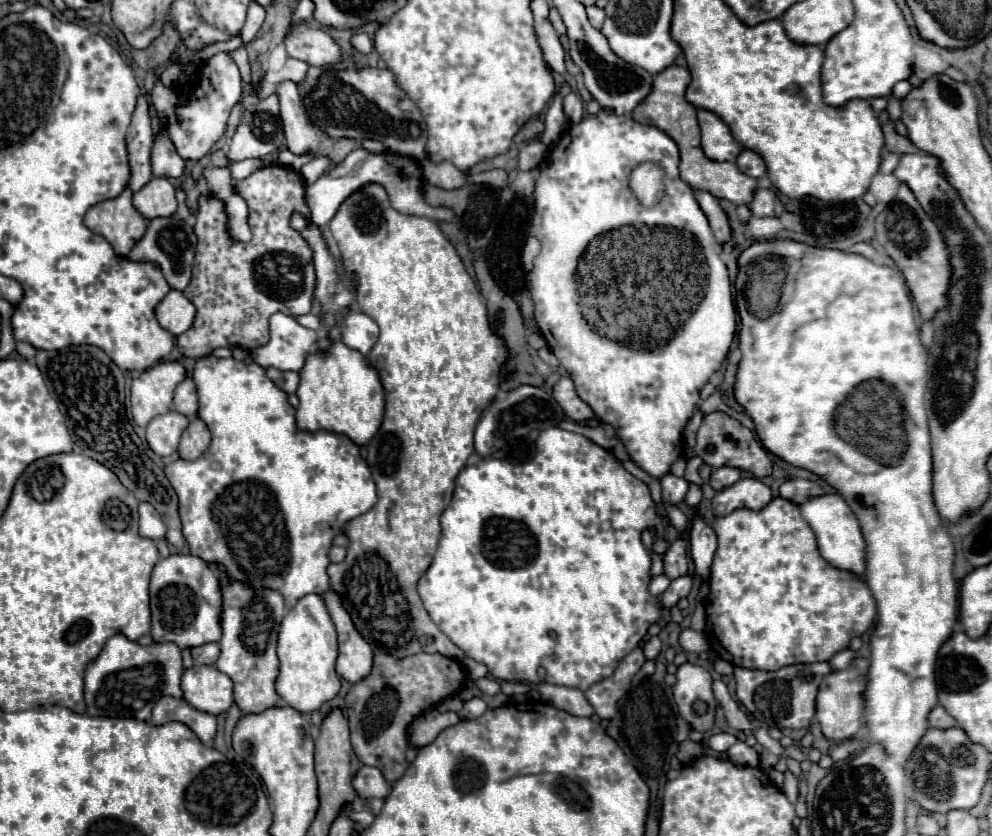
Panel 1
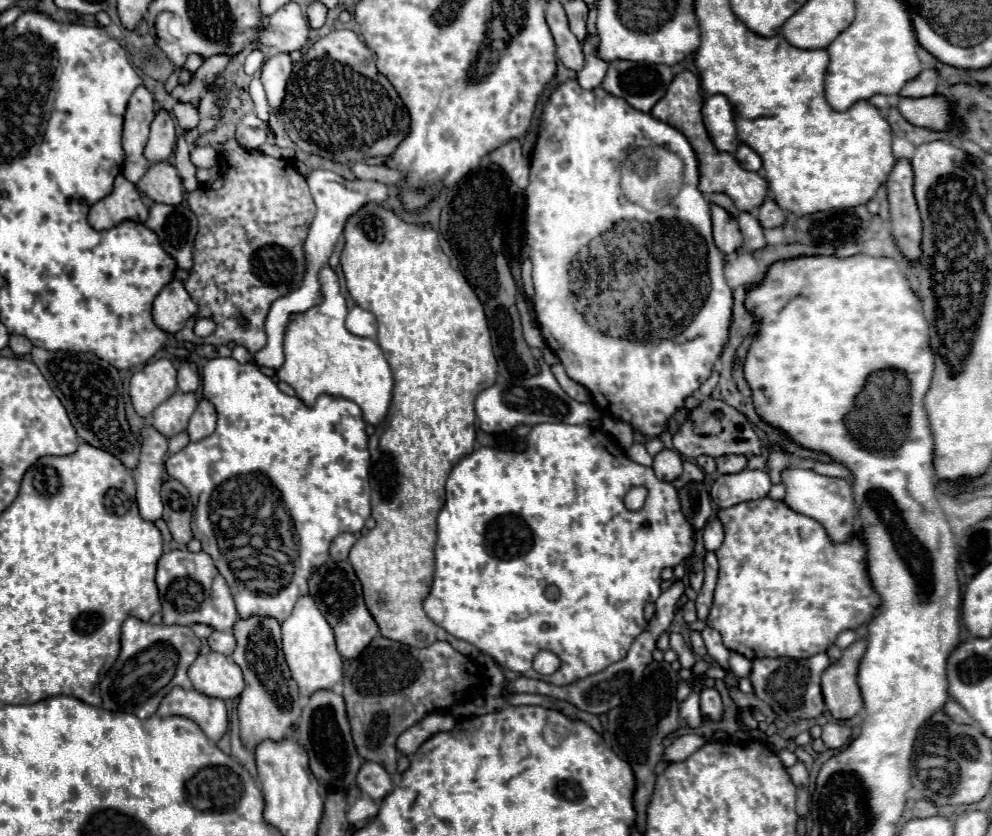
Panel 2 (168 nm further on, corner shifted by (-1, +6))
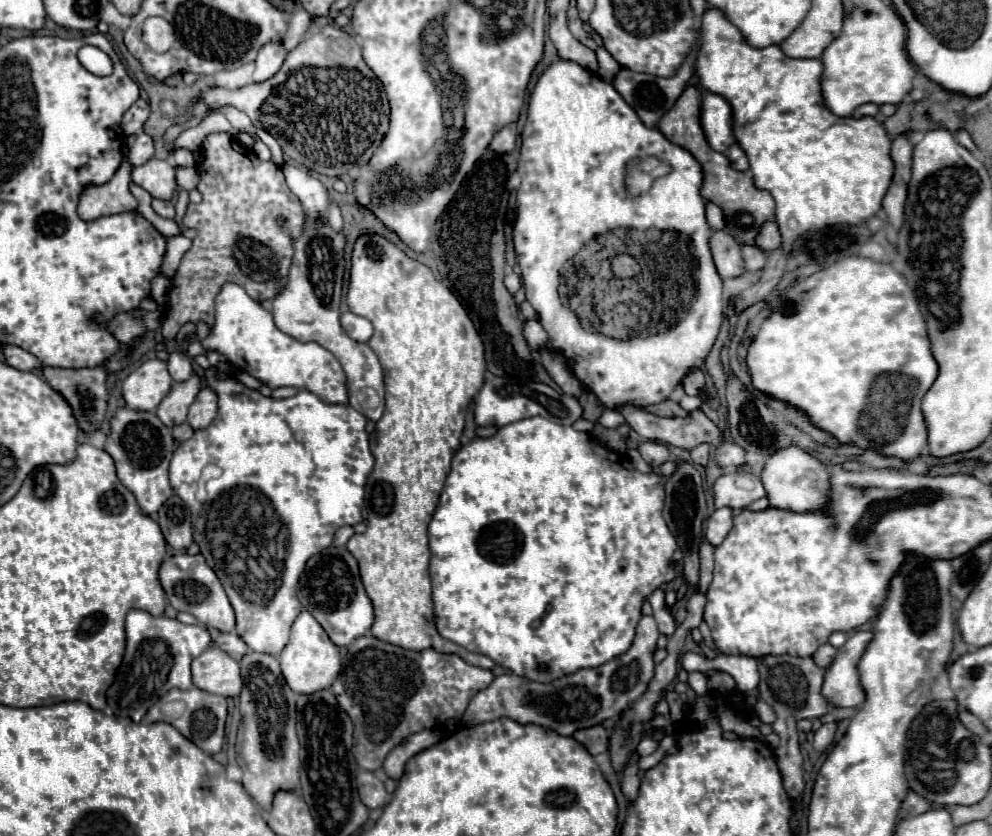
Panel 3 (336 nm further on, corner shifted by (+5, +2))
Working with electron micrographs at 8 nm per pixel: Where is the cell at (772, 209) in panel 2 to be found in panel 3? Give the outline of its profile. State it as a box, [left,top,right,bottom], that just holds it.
[756,221,780,251]

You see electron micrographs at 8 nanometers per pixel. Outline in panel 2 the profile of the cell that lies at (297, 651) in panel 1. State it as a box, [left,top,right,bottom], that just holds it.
[282,595,344,697]

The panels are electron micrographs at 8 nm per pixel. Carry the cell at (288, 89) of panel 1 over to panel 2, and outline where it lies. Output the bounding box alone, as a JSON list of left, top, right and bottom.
[260,53,292,109]

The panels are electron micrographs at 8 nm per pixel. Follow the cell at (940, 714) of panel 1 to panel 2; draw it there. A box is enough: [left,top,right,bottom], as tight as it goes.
[944,701,974,723]

